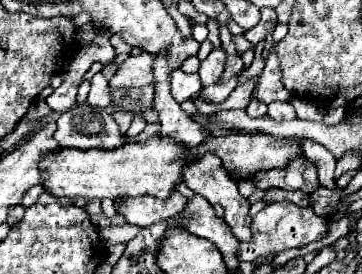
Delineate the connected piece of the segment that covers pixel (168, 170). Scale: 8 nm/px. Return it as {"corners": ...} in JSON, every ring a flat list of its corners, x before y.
{"corners":[[150,137,136,143,124,143,120,149,90,149,80,153,80,149,58,149,56,153,46,153,40,157,40,171,42,171,42,187,46,193,54,197,84,197,84,199,118,199,118,197,138,197,138,195,152,195,158,199,168,197,176,185,182,181,182,163,188,161,192,153,184,153,180,145,166,137]]}

